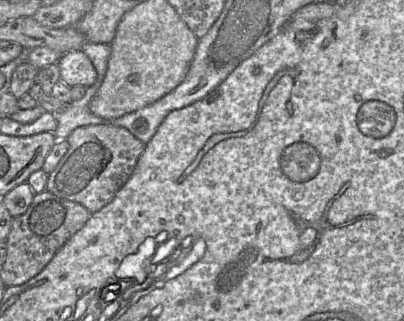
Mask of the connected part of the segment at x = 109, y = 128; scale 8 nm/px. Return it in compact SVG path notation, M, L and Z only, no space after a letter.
M112 125L78 127L68 136L69 149L48 175L46 191L84 206L91 214L107 206L131 177L145 144L126 128Z

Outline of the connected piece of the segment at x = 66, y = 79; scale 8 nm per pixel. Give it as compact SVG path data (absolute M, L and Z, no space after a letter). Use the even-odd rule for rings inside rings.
M80 49L63 54L58 61L60 80L69 87L84 86L96 82L97 72L91 60Z

